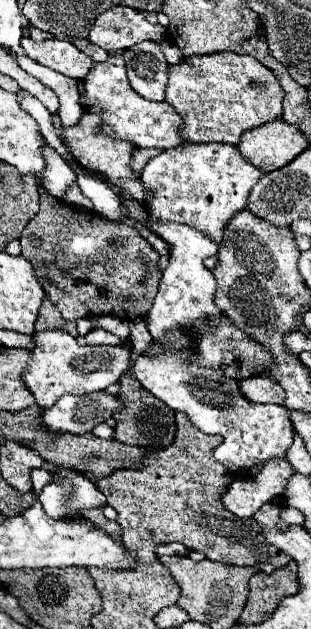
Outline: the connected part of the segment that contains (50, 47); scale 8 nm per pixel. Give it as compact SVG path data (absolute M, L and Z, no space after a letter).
M24 38L22 48L26 50L26 54L34 62L48 66L48 68L52 68L68 78L82 80L94 66L90 56L80 52L70 42L64 42L58 38L48 38L42 42L34 42L32 38Z

